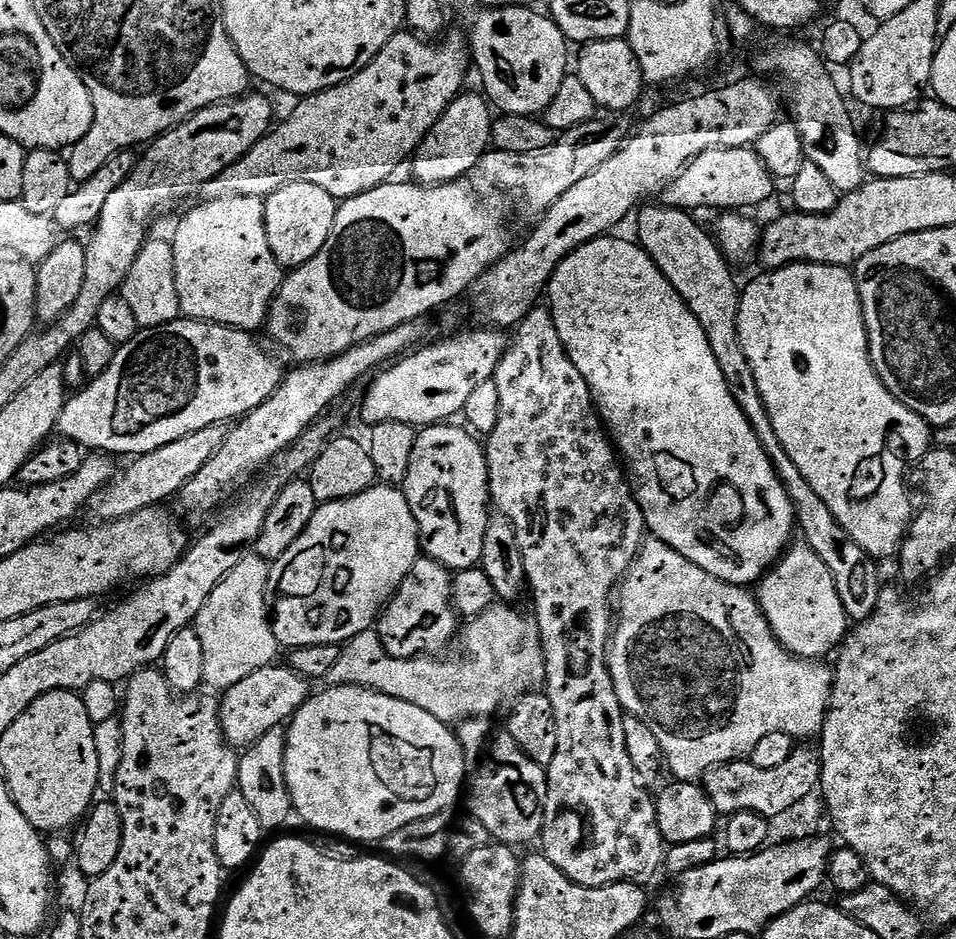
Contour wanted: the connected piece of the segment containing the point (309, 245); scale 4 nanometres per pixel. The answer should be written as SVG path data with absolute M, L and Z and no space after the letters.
M310 182L287 184L264 200L266 238L281 268L300 268L326 246L326 238L330 238L330 230L334 230L337 207L338 201L333 196Z

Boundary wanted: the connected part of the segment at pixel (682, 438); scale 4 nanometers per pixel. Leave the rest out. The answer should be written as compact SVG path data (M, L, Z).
M615 235L599 236L598 239L582 245L574 250L556 267L552 280L546 289L546 300L554 318L554 326L558 326L558 338L562 338L562 346L578 366L578 374L586 378L586 386L592 392L592 400L600 413L604 427L608 429L609 437L627 471L630 473L632 493L636 496L638 506L644 515L645 529L655 539L666 542L682 558L694 562L706 574L718 578L727 584L752 586L764 579L765 573L771 571L777 561L784 555L786 549L793 543L796 511L790 502L790 494L786 494L786 486L778 478L766 450L762 450L762 442L758 442L758 434L754 434L754 426L742 414L738 402L734 402L734 394L730 394L730 386L726 386L726 378L722 378L722 369L710 351L710 342L706 339L706 330L698 323L698 318L682 302L678 290L670 286L666 274L658 270L656 263L640 247L639 243L628 240L615 240Z

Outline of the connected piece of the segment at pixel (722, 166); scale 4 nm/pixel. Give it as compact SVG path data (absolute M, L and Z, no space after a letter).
M755 147L731 148L730 150L706 150L706 154L698 154L670 182L662 191L662 204L666 208L682 208L685 210L697 210L696 208L724 208L720 210L748 210L744 208L756 208L764 204L776 192L777 181L770 174L762 162L762 158L756 152Z

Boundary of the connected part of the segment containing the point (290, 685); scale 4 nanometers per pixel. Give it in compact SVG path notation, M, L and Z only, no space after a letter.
M273 662L256 670L219 697L220 725L224 737L237 750L248 748L258 742L262 734L270 734L270 730L287 725L294 713L307 702L310 695L308 688L310 681L283 663Z

